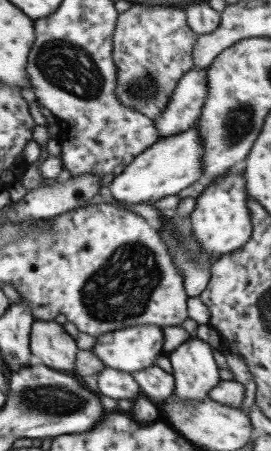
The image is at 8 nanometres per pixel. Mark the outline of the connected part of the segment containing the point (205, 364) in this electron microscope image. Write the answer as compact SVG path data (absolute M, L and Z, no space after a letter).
M189 336L184 343L166 354L172 366L176 398L199 402L208 397L207 393L221 380L212 350L208 343Z

